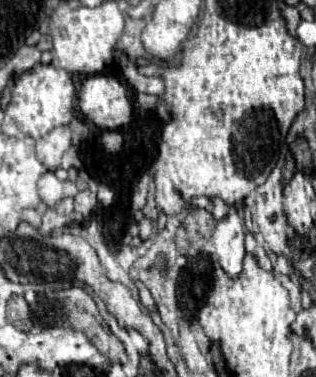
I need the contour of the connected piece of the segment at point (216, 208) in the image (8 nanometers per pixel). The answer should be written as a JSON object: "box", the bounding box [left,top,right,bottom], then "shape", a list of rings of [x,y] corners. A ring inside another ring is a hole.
{"box":[207,199,227,221],"shape":[[[211,199],[211,205],[207,207],[209,211],[211,211],[211,215],[217,219],[217,221],[221,221],[221,219],[225,219],[227,217],[227,205],[223,203],[223,201],[219,201],[219,199]]]}

